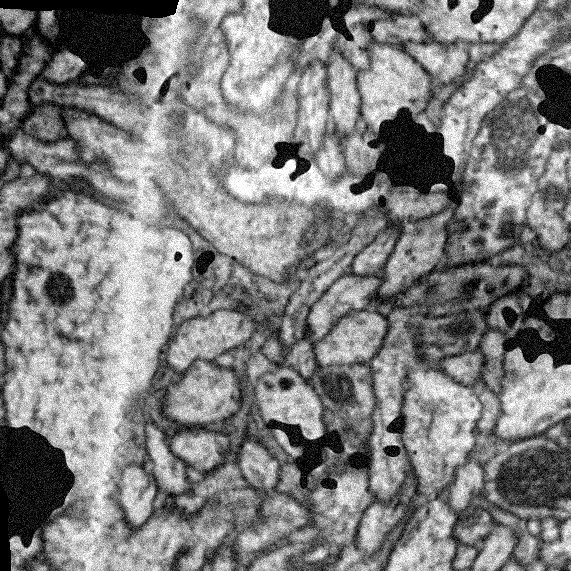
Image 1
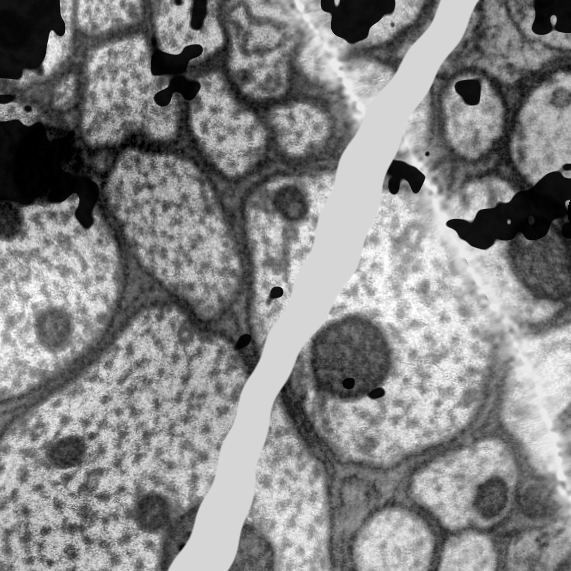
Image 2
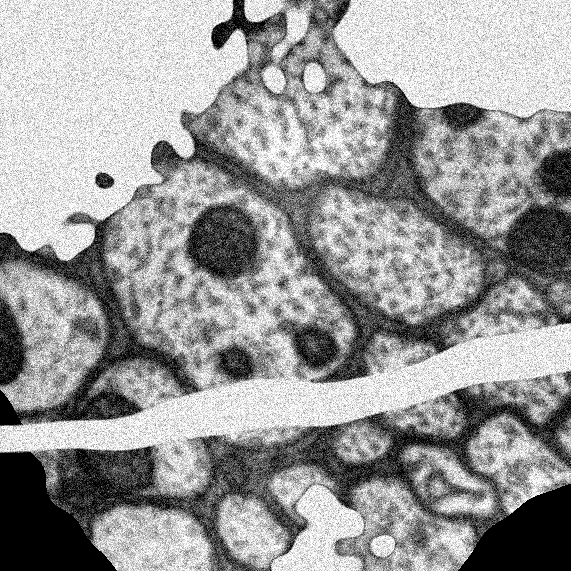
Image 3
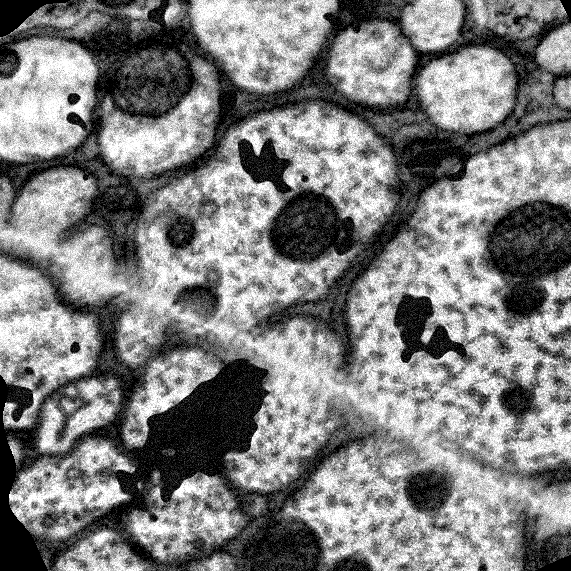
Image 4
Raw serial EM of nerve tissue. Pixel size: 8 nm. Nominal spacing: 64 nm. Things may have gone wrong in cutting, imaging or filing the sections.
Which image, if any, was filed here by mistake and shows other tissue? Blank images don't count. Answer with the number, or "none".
1

